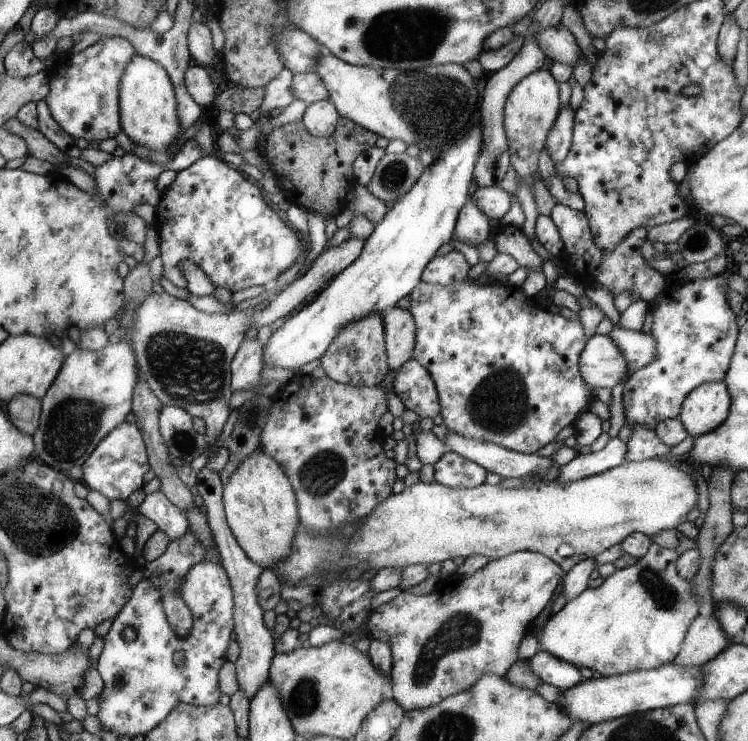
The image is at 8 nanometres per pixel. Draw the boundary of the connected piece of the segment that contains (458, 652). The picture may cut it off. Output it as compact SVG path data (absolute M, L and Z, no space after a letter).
M516 551L511 555L491 560L486 566L472 573L468 577L460 577L456 575L450 576L448 579L440 580L436 588L428 595L414 595L401 590L398 596L372 610L370 616L366 620L366 631L370 638L384 641L391 646L391 653L394 657L394 666L389 672L390 680L393 684L393 699L397 700L406 710L414 711L416 709L425 709L432 705L437 705L447 696L467 691L482 675L493 674L499 677L506 677L507 672L518 660L518 644L520 644L520 632L528 632L528 626L536 620L536 616L557 598L563 579L566 573L561 565L559 565L551 557L545 554L532 551Z

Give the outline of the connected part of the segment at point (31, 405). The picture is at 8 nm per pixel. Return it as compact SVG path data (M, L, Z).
M19 394L8 406L14 424L35 438L43 419L43 400L34 395Z

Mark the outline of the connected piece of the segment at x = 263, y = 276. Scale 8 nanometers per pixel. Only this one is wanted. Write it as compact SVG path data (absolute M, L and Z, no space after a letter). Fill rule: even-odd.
M210 155L198 159L188 168L177 172L176 179L162 191L160 199L159 247L163 260L163 276L172 284L186 288L188 281L181 271L185 260L199 266L215 287L230 292L254 285L272 285L273 282L298 258L302 257L304 246L297 230L292 230L264 200L262 190L252 184L236 166Z

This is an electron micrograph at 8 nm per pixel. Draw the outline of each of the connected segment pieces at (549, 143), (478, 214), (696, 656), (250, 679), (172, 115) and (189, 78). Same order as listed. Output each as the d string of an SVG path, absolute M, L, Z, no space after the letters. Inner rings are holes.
M568 104L560 110L553 127L546 135L546 149L555 166L566 158L572 146L574 123L575 113Z
M468 200L460 210L453 238L478 246L491 236L489 221L490 219L475 206L475 202Z
M699 615L692 622L683 640L681 651L672 664L683 667L702 667L718 651L728 646L727 636L712 615Z
M203 467L197 473L196 488L200 496L204 499L203 510L209 522L210 530L213 534L215 546L217 547L221 563L226 569L227 575L231 579L231 587L234 589L235 596L235 623L237 642L241 648L238 660L235 665L237 668L237 679L239 688L249 698L249 702L254 698L263 683L269 678L269 670L272 659L275 655L273 644L273 632L265 625L263 614L265 610L260 606L257 599L257 582L262 574L263 568L252 562L242 547L234 538L232 530L227 523L225 515L225 506L223 503L223 482L220 478L219 471L210 470L208 467Z
M135 55L126 65L120 81L119 109L121 130L131 138L134 145L148 147L164 155L170 142L182 132L178 99L171 75L163 65L148 57Z
M200 63L190 65L185 74L185 83L196 104L214 108L218 89L212 83L208 68Z

